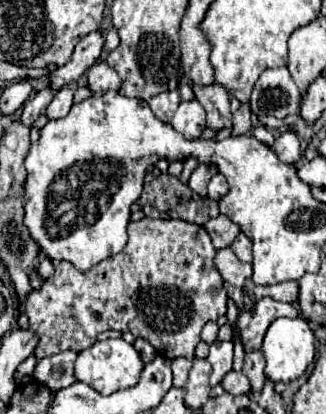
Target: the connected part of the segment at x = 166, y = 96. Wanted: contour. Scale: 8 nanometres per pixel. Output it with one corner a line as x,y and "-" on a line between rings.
167,90
167,92
161,92
157,96
153,96
149,100
149,106
153,110
153,114
157,118
161,118
163,122
171,122
177,106
181,104
181,96
179,96
179,90

